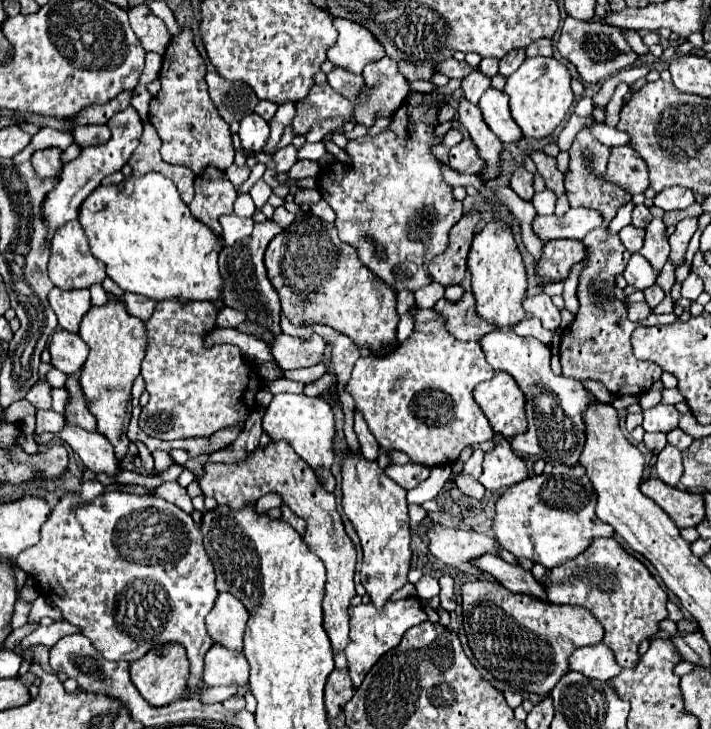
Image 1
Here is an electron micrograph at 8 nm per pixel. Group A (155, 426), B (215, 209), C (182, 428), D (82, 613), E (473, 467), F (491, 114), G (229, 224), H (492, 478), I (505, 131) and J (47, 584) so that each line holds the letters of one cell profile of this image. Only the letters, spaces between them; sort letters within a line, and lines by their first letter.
A C
B
D J
E
F I
G
H

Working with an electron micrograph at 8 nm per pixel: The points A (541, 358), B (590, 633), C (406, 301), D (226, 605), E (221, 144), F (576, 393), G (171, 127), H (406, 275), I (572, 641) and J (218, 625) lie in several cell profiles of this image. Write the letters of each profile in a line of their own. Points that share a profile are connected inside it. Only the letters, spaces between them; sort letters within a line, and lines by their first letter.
A F
B I
C
D J
E G
H

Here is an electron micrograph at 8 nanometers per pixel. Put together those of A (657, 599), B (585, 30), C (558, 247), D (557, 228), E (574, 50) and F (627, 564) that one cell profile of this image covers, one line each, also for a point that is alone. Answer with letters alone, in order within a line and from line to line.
A F
B E
C
D

